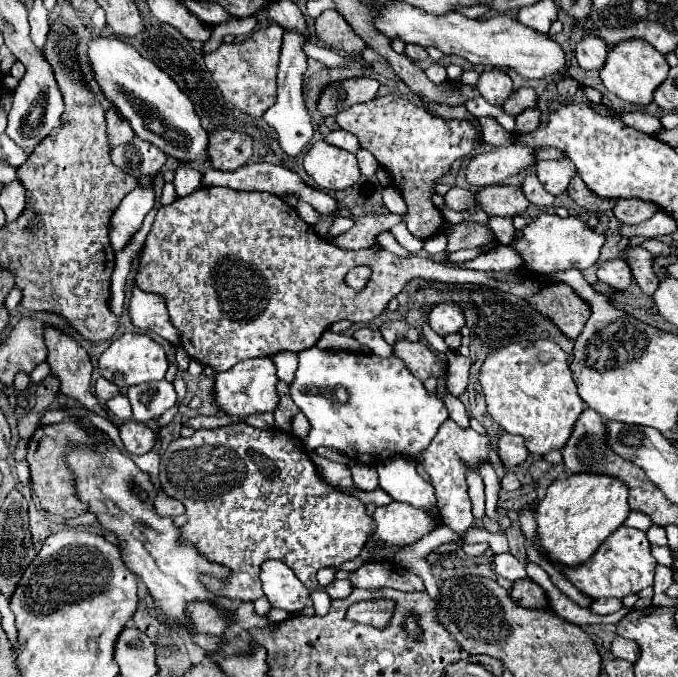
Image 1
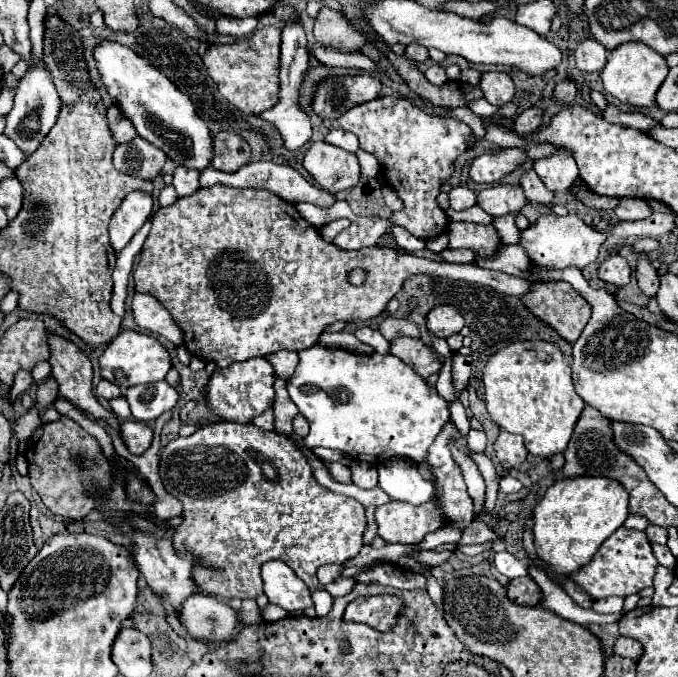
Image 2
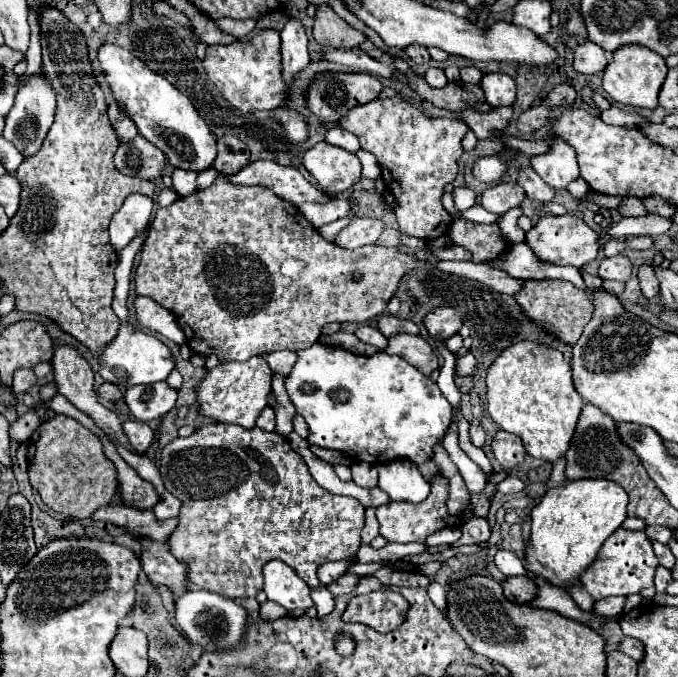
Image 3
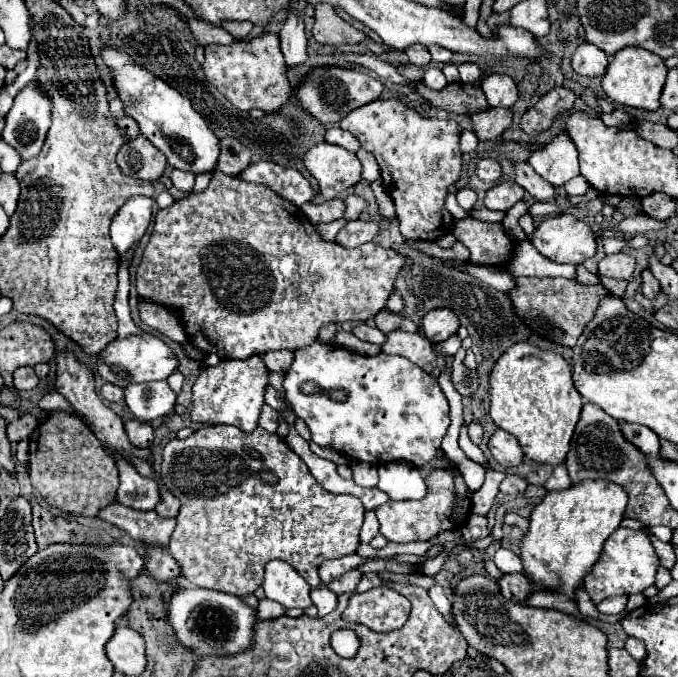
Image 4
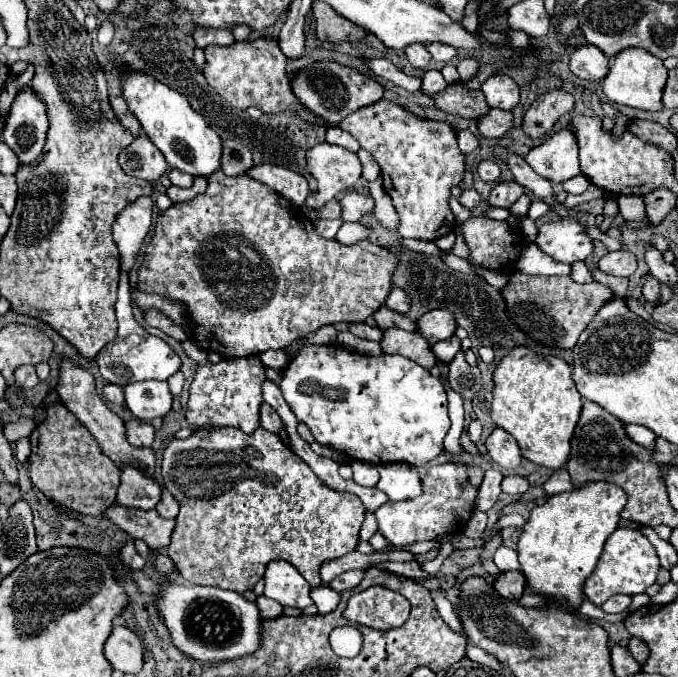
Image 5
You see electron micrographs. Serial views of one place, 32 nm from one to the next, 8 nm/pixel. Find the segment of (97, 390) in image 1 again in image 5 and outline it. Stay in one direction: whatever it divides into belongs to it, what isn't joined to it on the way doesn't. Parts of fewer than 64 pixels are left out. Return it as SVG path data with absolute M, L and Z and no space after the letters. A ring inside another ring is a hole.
M106 384L104 390L102 390L102 396L104 396L108 402L124 404L124 392L122 392L122 388L116 386L116 384Z

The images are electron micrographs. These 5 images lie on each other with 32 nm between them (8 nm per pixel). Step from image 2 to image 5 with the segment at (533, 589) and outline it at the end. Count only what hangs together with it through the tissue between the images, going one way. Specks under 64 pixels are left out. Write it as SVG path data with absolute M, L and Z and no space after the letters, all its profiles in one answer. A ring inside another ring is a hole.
M502 572L496 578L494 586L496 586L498 594L508 600L520 600L522 594L526 592L526 580L524 580L522 572Z

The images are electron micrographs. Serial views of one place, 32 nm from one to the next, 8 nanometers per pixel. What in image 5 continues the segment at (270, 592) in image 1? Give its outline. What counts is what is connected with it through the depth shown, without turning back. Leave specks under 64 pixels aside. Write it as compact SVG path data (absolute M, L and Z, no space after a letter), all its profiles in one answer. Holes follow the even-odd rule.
M272 560L266 566L264 596L280 602L282 606L292 606L300 610L312 606L310 584L300 576L300 572L292 564L284 560Z

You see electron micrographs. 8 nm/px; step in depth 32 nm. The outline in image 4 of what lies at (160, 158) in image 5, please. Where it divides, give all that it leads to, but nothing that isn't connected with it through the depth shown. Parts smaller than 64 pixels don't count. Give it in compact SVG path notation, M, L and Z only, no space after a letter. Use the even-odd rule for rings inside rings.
M138 136L124 144L116 154L116 164L122 168L126 176L156 182L166 168L164 154L154 148L144 136Z

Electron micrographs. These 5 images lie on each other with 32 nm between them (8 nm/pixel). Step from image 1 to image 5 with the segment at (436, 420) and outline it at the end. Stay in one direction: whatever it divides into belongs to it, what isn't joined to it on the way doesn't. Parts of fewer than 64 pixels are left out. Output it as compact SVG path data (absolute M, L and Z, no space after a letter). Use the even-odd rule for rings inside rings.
M308 344L302 346L286 366L280 390L290 410L310 428L318 444L368 464L406 462L416 468L426 466L442 454L442 440L450 428L448 400L440 380L404 356L362 356L338 344Z

